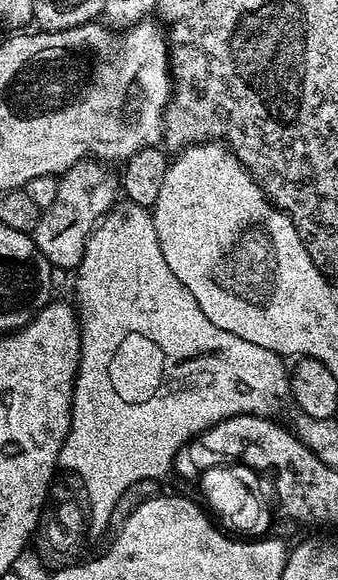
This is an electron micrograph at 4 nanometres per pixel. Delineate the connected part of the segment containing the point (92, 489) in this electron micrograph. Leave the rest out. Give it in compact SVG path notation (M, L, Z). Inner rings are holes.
M124 200L119 204L114 205L112 209L109 211L107 215L103 218L103 221L100 222L99 226L93 231L90 235L88 242L85 244L84 255L81 258L80 265L74 270L74 275L76 275L76 298L80 301L80 310L78 306L78 321L80 324L80 336L81 339L88 340L88 338L112 338L112 351L108 350L95 350L94 347L85 345L80 352L80 369L76 371L76 381L72 388L72 424L68 429L68 436L64 441L64 447L60 449L60 460L59 465L61 467L64 466L68 470L73 470L74 473L80 477L80 482L84 485L84 490L88 493L88 502L92 505L92 514L90 510L90 526L92 526L96 530L104 530L108 526L108 521L112 518L112 509L116 506L116 501L119 500L120 497L123 496L124 493L127 492L128 489L131 488L135 482L144 482L147 478L160 478L164 473L168 470L168 465L172 462L172 457L175 456L176 453L179 452L180 449L183 448L184 445L187 444L188 441L191 440L195 434L203 435L205 432L212 429L213 426L217 426L219 422L225 422L228 418L237 418L240 414L254 414L257 416L272 416L275 415L275 410L279 408L280 405L283 404L284 398L289 397L290 394L290 370L286 365L284 367L285 359L281 357L281 355L276 354L273 350L267 350L266 348L262 348L258 344L250 344L250 340L242 340L238 336L234 336L230 332L226 332L222 328L218 328L218 324L214 324L207 316L206 312L202 310L198 300L194 298L192 293L187 290L183 283L180 282L178 276L174 274L170 270L170 264L166 264L166 256L162 252L162 248L160 247L160 237L158 236L158 232L156 231L156 219L153 217L151 213L145 207L139 206L138 204L134 204L133 202ZM112 390L114 390L118 397L120 397L120 414L116 414L112 418Z

